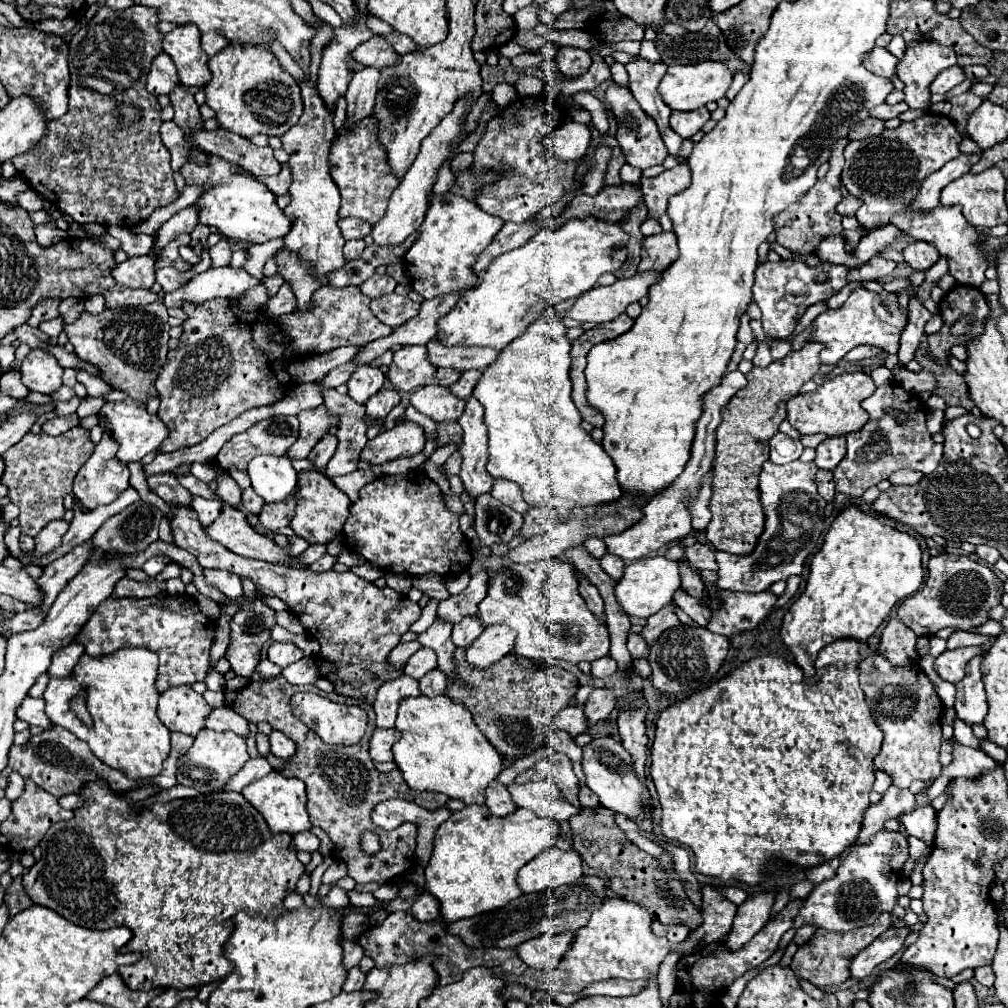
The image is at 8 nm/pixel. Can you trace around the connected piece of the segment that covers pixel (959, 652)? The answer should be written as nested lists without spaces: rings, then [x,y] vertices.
[[[962,647],[962,649],[954,649],[954,651],[946,649],[944,653],[940,653],[936,657],[934,669],[942,679],[946,679],[950,683],[956,683],[956,681],[960,681],[964,677],[966,663],[974,655],[980,655],[980,653],[984,653],[982,647]]]

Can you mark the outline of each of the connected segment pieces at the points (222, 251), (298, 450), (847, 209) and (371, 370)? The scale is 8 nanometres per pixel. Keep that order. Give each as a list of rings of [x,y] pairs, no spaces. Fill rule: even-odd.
[[[220,239],[214,247],[210,247],[210,257],[212,257],[212,267],[220,267],[220,265],[228,265],[232,259],[232,247],[238,247],[242,251],[250,249],[252,243],[250,241],[240,241],[240,239]]]
[[[322,405],[318,409],[302,411],[298,415],[300,421],[300,435],[298,441],[292,445],[292,449],[286,453],[286,457],[292,459],[306,459],[312,447],[322,439],[322,435],[332,427],[338,425],[338,419],[328,413],[328,409]]]
[[[844,197],[842,203],[836,207],[840,215],[848,215],[848,217],[854,217],[856,215],[856,197]]]
[[[358,367],[350,381],[348,381],[348,395],[358,401],[366,403],[374,393],[378,393],[384,385],[384,373],[376,367]]]

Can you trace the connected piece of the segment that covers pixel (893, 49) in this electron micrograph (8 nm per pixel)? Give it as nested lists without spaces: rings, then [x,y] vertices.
[[[895,35],[886,48],[900,60],[904,55],[905,42],[901,36]]]

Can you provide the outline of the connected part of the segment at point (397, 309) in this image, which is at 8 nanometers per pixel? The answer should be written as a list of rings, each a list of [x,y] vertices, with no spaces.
[[[390,293],[390,295],[382,295],[378,299],[372,299],[370,309],[382,323],[386,323],[390,327],[398,327],[398,325],[406,323],[408,319],[416,317],[420,305],[414,303],[410,297]]]

